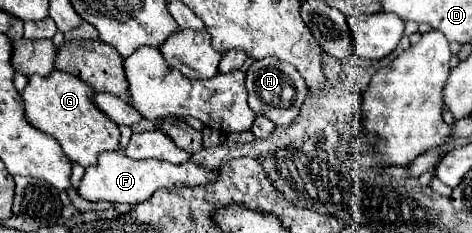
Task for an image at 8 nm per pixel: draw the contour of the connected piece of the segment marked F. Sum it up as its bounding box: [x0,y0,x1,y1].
[78,150,216,204]

